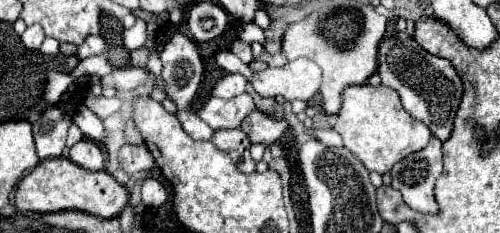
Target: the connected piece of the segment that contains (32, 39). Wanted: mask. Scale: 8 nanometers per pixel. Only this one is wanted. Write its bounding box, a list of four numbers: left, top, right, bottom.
[21,23,45,49]

